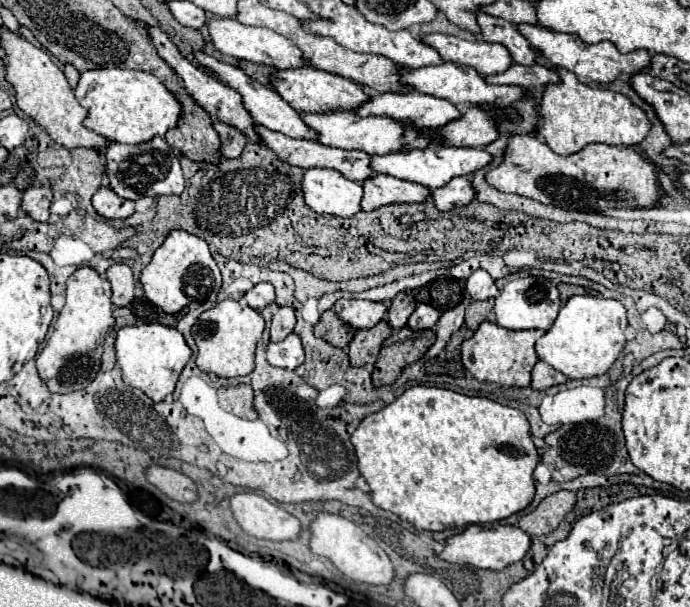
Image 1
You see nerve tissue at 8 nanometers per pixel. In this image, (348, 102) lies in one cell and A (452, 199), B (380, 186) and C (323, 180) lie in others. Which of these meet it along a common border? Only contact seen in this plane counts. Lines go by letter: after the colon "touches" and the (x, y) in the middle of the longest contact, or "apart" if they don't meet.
A: apart
B: apart
C: apart

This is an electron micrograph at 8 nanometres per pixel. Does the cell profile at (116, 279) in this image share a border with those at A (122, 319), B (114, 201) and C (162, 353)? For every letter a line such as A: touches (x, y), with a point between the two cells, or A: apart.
A: touches (121, 306)
B: apart
C: apart

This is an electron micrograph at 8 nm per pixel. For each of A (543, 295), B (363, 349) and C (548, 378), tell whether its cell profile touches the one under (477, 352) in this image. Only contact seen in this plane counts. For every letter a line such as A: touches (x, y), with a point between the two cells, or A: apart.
A: touches (518, 329)
B: apart
C: touches (531, 372)

